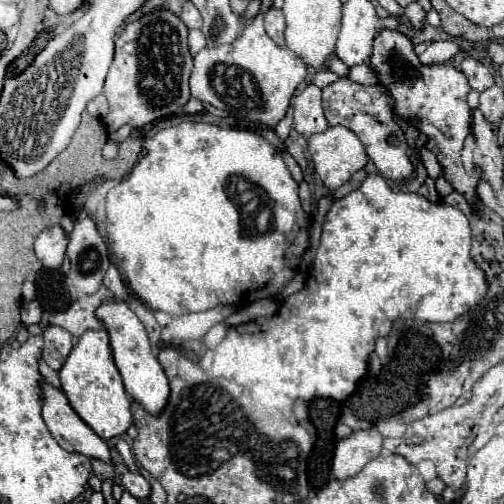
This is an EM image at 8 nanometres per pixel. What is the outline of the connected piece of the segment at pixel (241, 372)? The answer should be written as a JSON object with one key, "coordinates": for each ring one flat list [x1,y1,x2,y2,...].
{"coordinates":[[370,173,356,191,352,191,350,195,332,203,332,207,326,215,326,221,324,221,320,247,316,249,312,274,308,274,306,279,304,285,306,289,300,289,298,293,292,293,290,297,286,297,282,301,278,313,270,319,270,323,266,323,266,325,244,323,244,325,228,327,226,337,214,349,214,363,208,371,214,379,226,379,226,381,232,381,232,383,244,387,244,397,250,399,250,403,252,403,252,415,258,415,258,419,250,419,250,424,256,429,266,429,268,433,274,433,274,429,280,427,280,423,276,423,279,422,277,420,281,420,282,417,288,419,292,415,292,407,294,407,296,399,302,399,306,403,312,399,318,399,318,397,344,401,348,395,352,395,357,389,358,382,366,376,370,353,374,351,374,341,378,337,388,337,396,319,406,317,406,319,420,319,420,321,428,321,428,323,454,321,454,319,466,315,490,289,490,285,486,281,486,273,482,273,482,269,470,257,470,225,468,225,466,215,454,205,446,205,444,201,432,203,418,193,394,193,380,173]]}

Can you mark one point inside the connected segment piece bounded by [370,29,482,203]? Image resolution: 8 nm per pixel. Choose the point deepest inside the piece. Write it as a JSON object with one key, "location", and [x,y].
{"location":[434,98]}

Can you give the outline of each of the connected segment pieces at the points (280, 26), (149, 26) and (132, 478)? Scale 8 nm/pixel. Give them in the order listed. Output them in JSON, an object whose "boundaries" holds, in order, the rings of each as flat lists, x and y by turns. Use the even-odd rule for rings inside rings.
{"boundaries":[[[270,9,266,13,266,33,278,45,284,45,284,15,280,9]],[[170,11,144,15,116,35,116,57,104,85,104,95,110,105,110,113,104,117,108,131,116,131,122,125,144,127,162,117,182,113,182,107,190,99,188,79,192,71,186,37,186,25]],[[128,471,128,473,122,475,122,487,130,495,134,495,136,499,148,499,150,493,152,493,152,487,146,481,146,477,140,475,140,473,132,473,132,471]]]}

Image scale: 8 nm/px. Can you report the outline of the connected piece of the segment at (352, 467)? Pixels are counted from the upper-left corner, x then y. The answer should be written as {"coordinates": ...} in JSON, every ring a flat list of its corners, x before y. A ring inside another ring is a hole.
{"coordinates":[[378,429,354,431,350,437,340,439,332,459,332,473,344,481,358,475,368,461,378,457,382,451,382,435]]}

